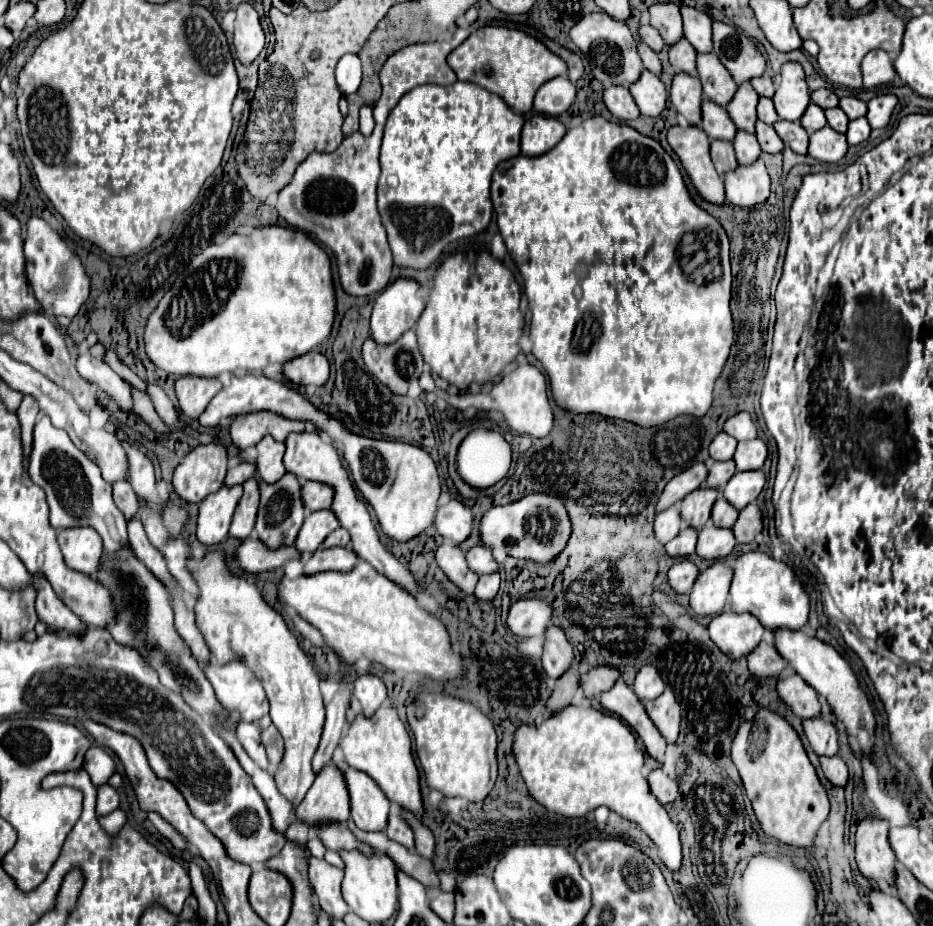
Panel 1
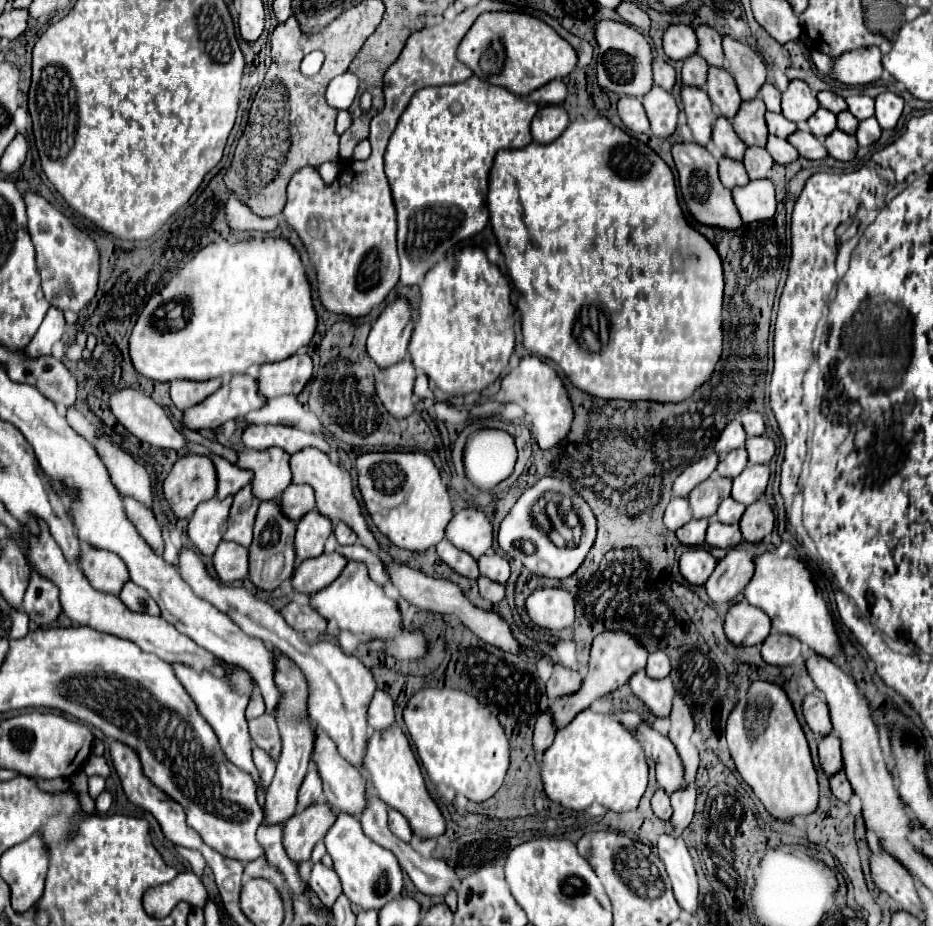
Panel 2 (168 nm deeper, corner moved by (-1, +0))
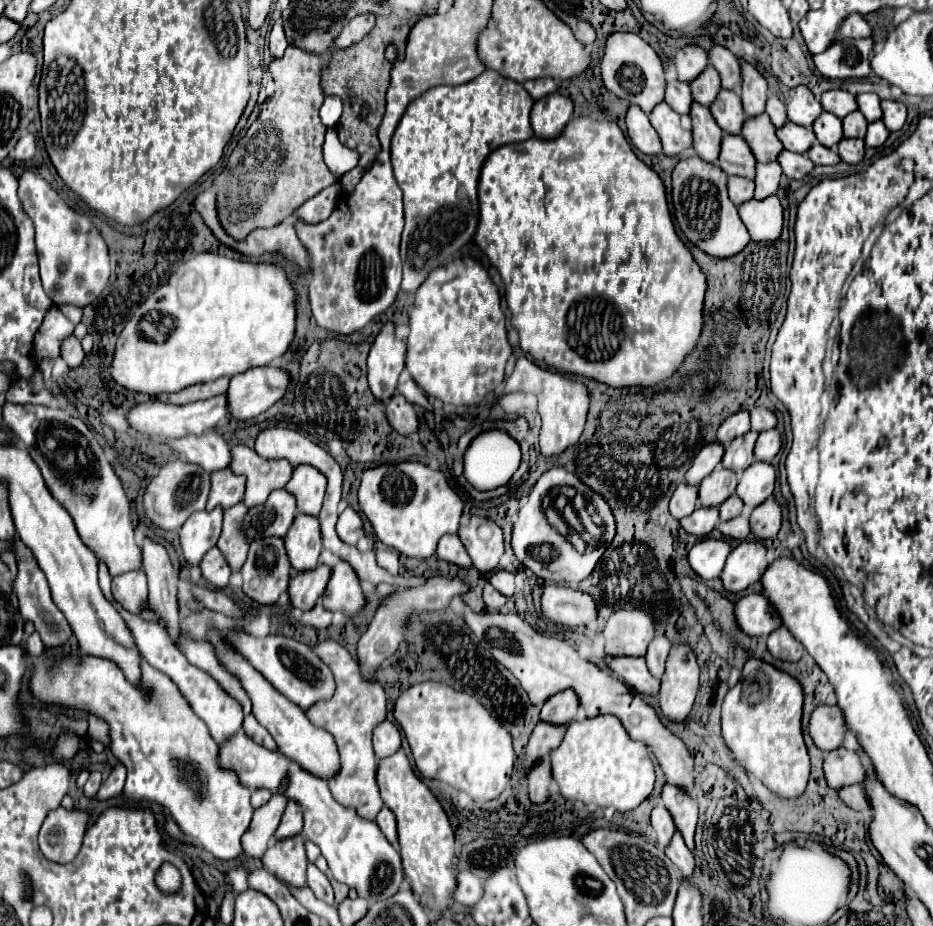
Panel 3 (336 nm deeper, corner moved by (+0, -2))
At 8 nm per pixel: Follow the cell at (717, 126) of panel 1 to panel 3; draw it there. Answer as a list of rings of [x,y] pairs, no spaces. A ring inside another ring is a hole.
[[[724,134],[722,136],[722,148],[718,156],[718,166],[728,176],[744,176],[754,178],[754,156],[750,152],[750,146],[742,136],[736,134]]]

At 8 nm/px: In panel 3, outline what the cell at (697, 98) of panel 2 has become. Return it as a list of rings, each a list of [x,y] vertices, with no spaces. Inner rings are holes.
[[[692,102],[690,118],[692,118],[692,138],[694,138],[692,146],[696,154],[706,162],[714,162],[720,152],[720,140],[722,140],[720,126],[716,126],[716,120],[712,118],[708,106],[702,106],[698,102]]]

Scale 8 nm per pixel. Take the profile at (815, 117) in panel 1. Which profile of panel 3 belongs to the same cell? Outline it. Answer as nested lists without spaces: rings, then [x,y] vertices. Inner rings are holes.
[[[822,112],[816,122],[812,124],[812,130],[818,138],[818,142],[826,148],[834,148],[842,140],[842,120],[838,116],[832,116],[830,112]]]

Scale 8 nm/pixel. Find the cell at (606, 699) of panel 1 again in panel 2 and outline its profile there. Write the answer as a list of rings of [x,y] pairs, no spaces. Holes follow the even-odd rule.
[[[641,724],[639,730],[647,738],[647,744],[651,746],[651,756],[657,764],[657,782],[659,782],[659,786],[667,794],[673,794],[673,792],[685,788],[683,764],[681,764],[681,758],[679,758],[677,750],[671,744],[671,740],[667,740],[667,736],[655,732],[647,724]]]

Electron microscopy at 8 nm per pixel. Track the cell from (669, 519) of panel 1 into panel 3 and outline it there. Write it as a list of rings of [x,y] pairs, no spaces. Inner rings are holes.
[[[680,484],[676,488],[676,492],[672,494],[672,500],[670,500],[670,514],[676,518],[676,520],[682,520],[686,516],[690,516],[698,506],[698,488],[692,488],[688,484]]]

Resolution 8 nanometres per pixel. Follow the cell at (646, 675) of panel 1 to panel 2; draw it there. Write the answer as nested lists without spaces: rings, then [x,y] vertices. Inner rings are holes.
[[[661,650],[649,654],[645,670],[647,670],[647,674],[651,678],[665,678],[665,676],[669,676],[669,672],[671,672],[669,656],[665,656],[665,652],[661,652]]]

